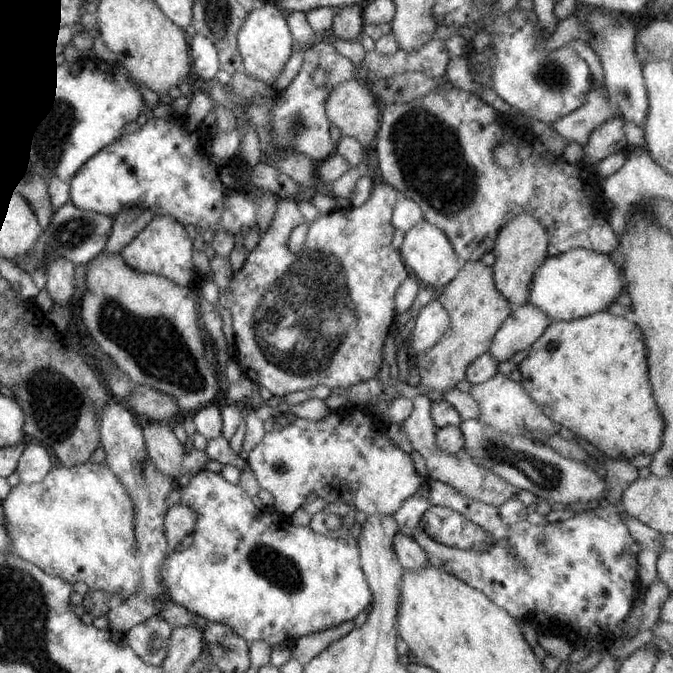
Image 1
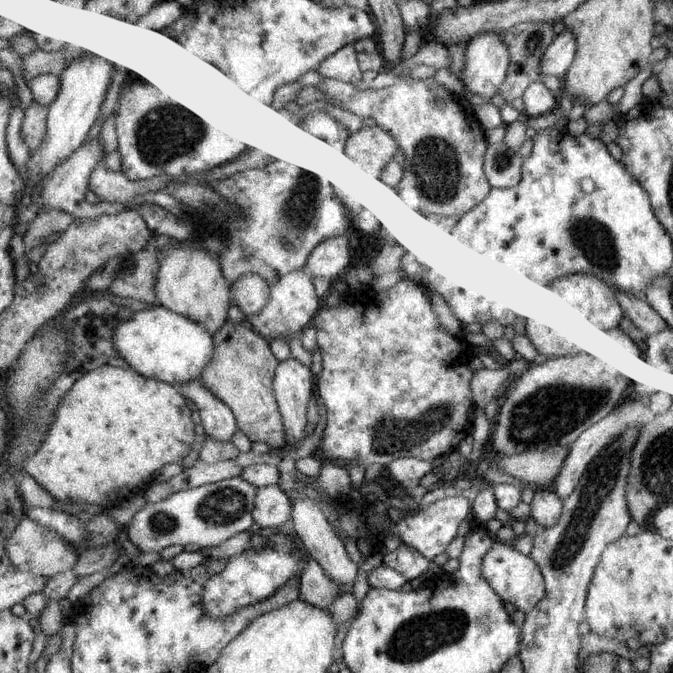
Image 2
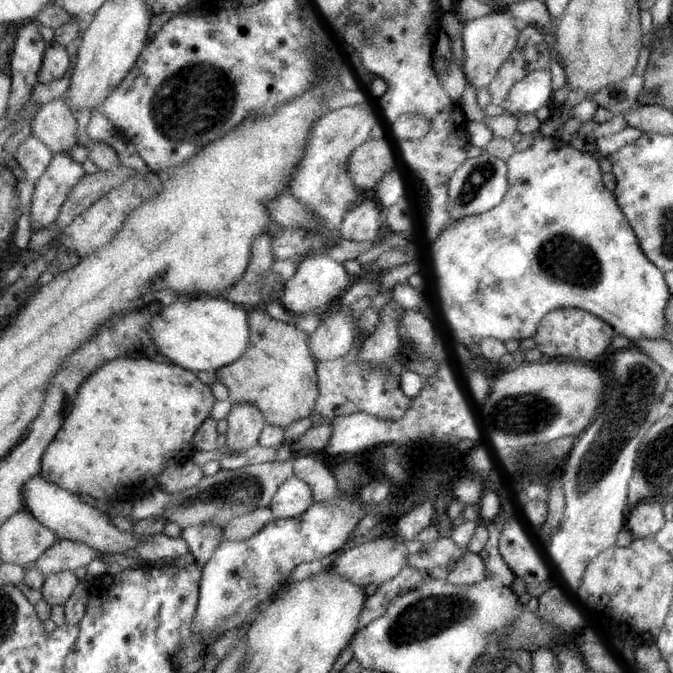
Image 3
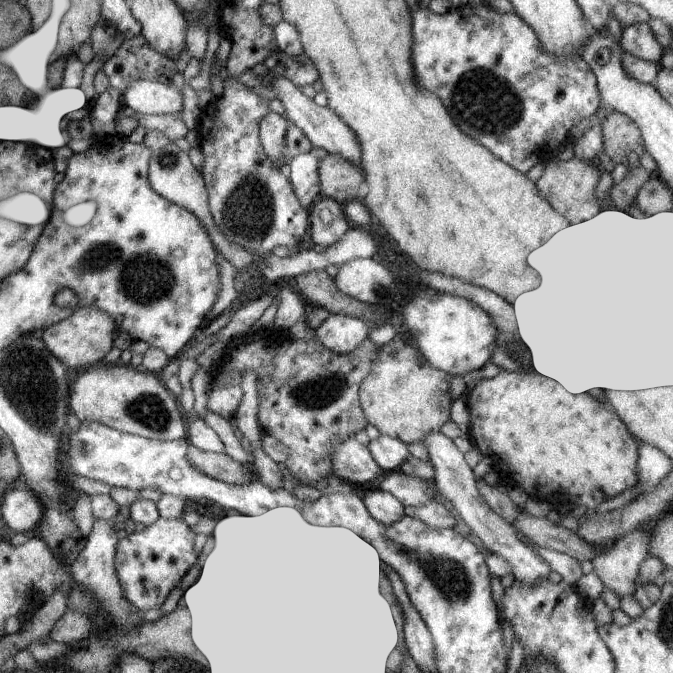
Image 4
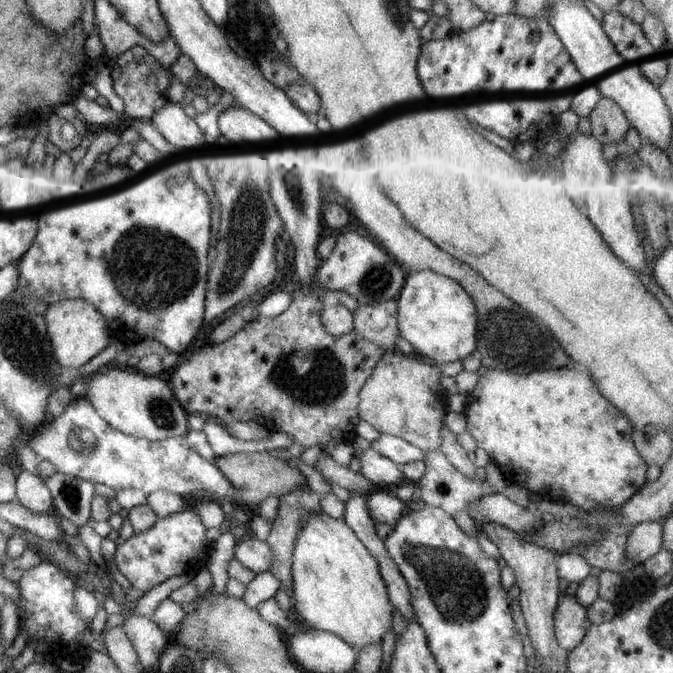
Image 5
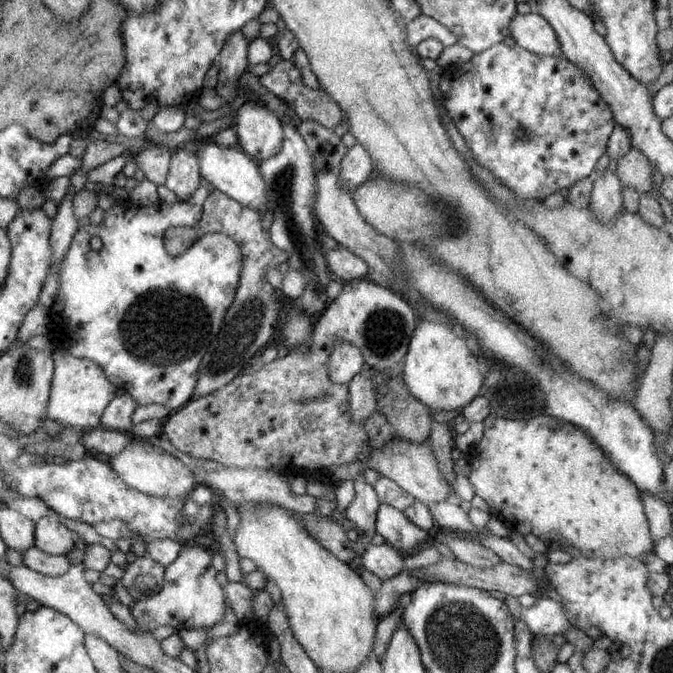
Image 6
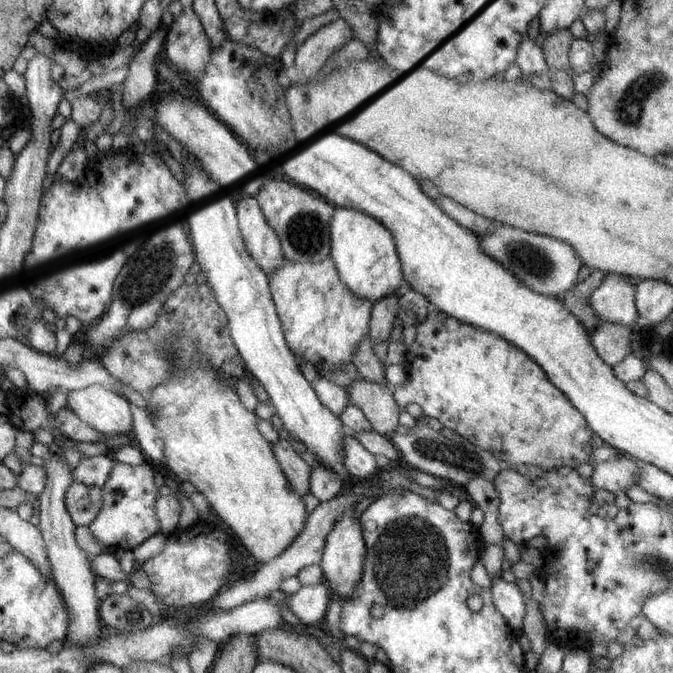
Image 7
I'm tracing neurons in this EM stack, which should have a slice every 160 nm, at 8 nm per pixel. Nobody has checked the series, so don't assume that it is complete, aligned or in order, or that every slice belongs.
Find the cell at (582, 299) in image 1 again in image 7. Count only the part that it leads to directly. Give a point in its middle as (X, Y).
(363, 251)

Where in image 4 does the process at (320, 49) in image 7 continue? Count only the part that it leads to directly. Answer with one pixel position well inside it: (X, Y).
(302, 171)

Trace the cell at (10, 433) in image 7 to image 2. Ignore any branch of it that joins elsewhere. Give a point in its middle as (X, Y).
(669, 523)

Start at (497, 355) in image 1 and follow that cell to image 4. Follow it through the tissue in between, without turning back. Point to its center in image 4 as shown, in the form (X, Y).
(454, 477)

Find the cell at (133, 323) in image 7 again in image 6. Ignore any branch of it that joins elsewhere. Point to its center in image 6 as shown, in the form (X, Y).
(255, 315)

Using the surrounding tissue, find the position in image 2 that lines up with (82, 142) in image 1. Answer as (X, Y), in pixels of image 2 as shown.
(655, 180)

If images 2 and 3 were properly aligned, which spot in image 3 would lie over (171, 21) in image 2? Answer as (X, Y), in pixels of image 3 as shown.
(171, 36)

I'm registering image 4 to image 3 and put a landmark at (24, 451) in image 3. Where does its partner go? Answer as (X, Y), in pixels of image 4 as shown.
(650, 452)

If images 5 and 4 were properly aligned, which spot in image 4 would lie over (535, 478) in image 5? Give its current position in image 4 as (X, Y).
(530, 483)

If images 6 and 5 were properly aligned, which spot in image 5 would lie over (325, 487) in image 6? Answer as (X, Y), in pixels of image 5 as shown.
(319, 440)

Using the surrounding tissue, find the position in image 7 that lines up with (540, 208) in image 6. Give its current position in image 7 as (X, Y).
(463, 108)

